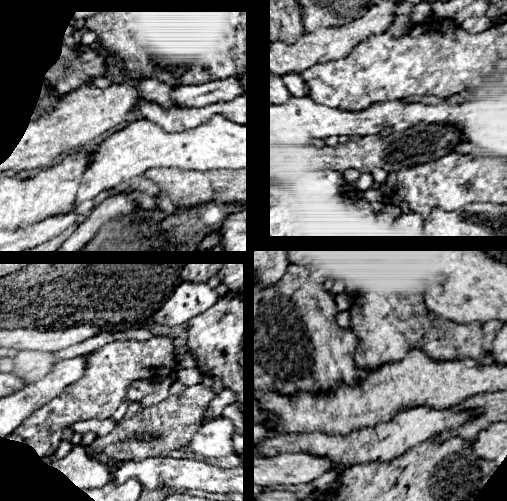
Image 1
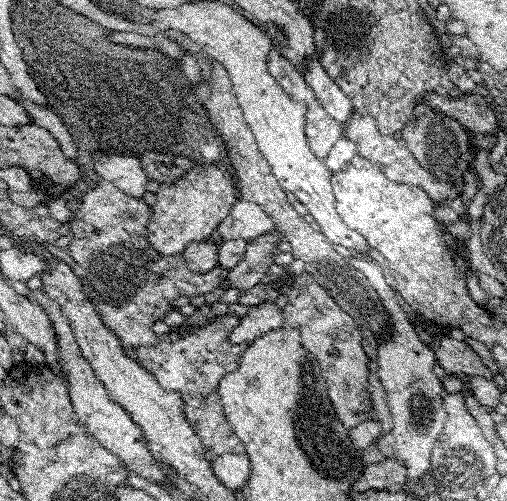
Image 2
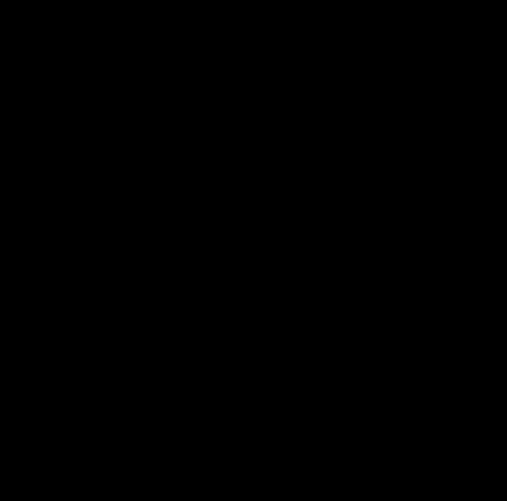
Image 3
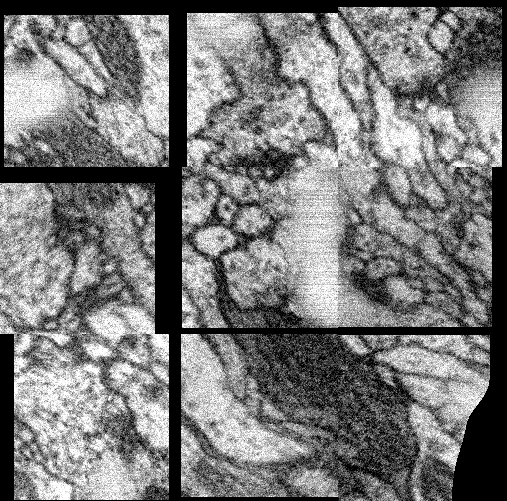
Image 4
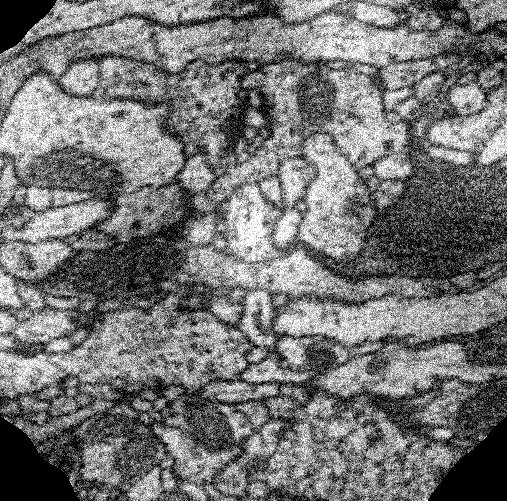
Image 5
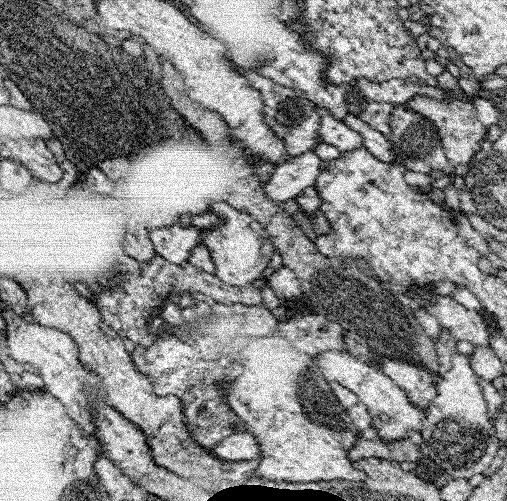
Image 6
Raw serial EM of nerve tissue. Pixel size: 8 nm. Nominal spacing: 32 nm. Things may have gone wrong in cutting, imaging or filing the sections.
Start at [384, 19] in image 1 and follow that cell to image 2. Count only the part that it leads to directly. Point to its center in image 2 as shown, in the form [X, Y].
[391, 156]

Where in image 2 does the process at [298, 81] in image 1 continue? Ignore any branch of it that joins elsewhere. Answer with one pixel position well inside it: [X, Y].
[341, 155]

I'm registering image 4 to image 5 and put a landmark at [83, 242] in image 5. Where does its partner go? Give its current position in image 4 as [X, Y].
[77, 99]

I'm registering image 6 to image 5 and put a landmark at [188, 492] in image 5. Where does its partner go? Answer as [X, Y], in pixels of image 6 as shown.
[488, 112]

